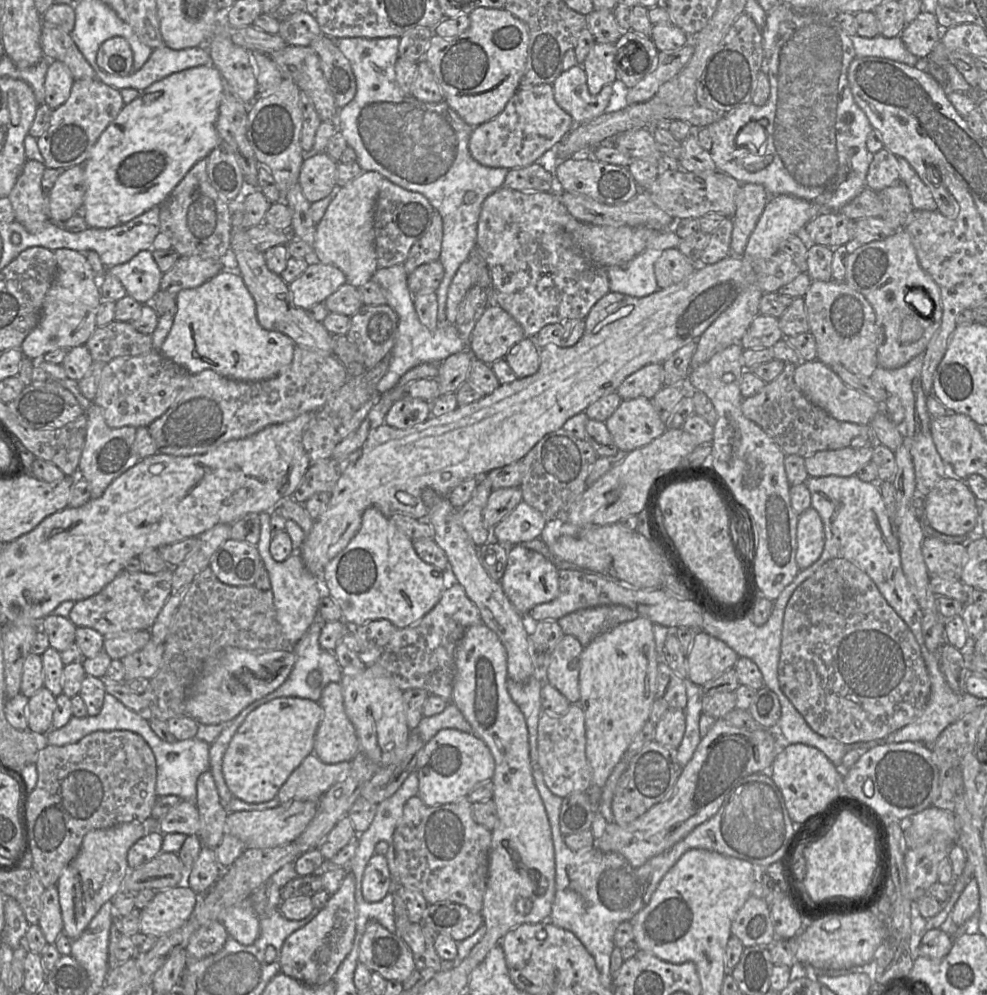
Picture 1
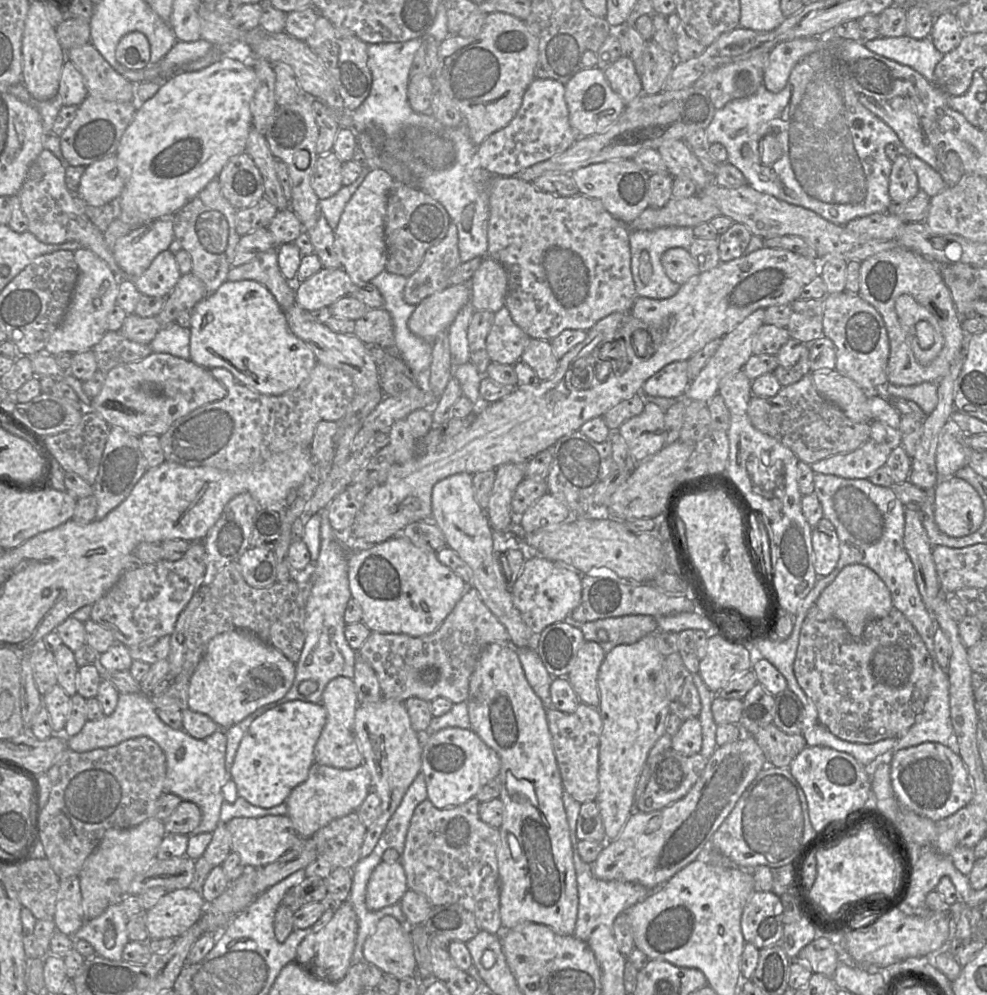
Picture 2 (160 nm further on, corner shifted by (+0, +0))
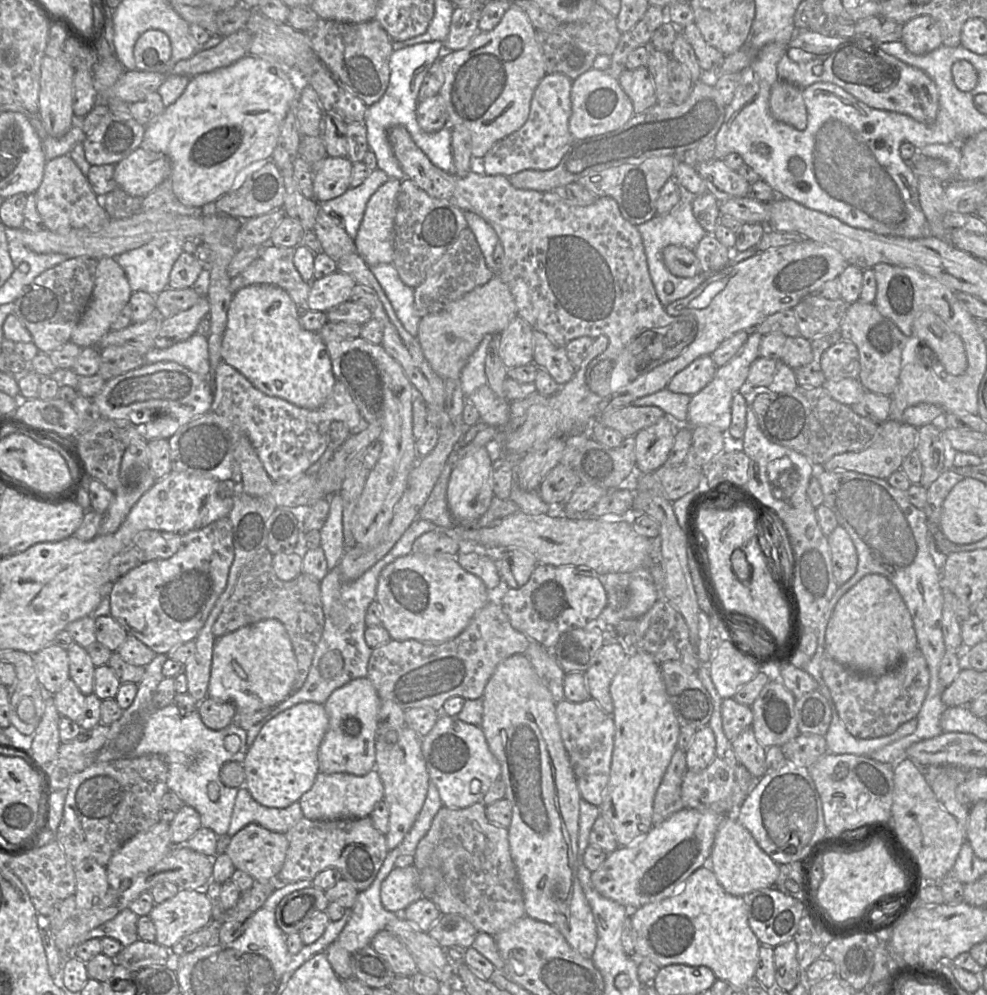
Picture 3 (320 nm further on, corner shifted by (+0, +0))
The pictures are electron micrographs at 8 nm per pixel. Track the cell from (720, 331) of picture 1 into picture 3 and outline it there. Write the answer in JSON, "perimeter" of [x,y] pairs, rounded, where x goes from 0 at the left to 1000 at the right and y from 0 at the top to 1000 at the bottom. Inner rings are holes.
{"perimeter":[[[761,332],[757,343],[751,352],[735,367],[726,370],[722,381],[707,395],[700,398],[697,407],[696,427],[698,429],[717,428],[723,429],[733,435],[737,435],[741,422],[742,401],[748,393],[755,393],[757,389],[757,377],[762,365],[769,358],[769,349],[772,337]]]}

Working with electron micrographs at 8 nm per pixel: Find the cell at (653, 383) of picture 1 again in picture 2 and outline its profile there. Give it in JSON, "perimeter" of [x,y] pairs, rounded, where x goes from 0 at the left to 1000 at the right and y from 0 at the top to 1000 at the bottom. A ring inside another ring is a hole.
{"perimeter":[[[697,362],[686,363],[672,369],[651,386],[649,396],[653,399],[693,401],[699,387]]]}

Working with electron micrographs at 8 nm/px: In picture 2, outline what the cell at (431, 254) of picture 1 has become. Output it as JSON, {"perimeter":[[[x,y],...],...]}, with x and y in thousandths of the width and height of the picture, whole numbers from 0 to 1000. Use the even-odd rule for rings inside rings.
{"perimeter":[[[457,222],[450,240],[432,252],[425,269],[412,279],[410,304],[422,308],[432,298],[458,287],[455,278],[467,264],[464,232]]]}

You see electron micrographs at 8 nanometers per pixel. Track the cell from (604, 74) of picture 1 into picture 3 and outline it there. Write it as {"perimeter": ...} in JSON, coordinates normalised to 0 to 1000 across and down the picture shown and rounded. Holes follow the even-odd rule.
{"perimeter":[[[656,67],[634,69],[625,80],[638,98],[642,115],[650,114],[667,103],[662,77]]]}

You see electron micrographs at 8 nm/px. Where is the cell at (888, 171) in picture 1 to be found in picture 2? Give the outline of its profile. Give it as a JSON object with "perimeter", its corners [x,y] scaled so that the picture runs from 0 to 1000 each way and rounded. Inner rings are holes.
{"perimeter":[[[911,155],[904,163],[901,196],[905,204],[913,204],[927,198],[932,192],[930,178],[921,163],[921,156]]]}

